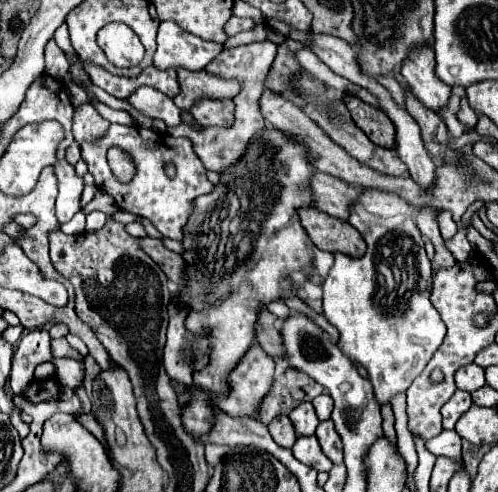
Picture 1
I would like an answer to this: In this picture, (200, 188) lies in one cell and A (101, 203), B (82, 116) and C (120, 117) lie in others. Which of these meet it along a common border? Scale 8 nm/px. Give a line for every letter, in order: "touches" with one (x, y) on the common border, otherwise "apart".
A: touches (111, 196)
B: touches (98, 138)
C: touches (122, 124)

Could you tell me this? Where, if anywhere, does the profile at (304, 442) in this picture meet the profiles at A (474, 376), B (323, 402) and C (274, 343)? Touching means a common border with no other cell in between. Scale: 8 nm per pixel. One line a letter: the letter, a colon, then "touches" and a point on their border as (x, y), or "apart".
A: apart
B: apart
C: apart

